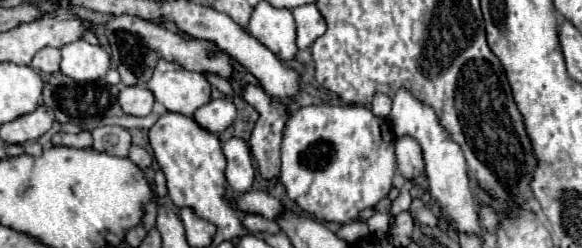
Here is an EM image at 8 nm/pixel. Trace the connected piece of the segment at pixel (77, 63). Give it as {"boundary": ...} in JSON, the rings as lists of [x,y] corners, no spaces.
{"boundary":[[[76,40],[62,48],[60,70],[76,82],[94,82],[110,70],[110,56],[102,46]]]}

